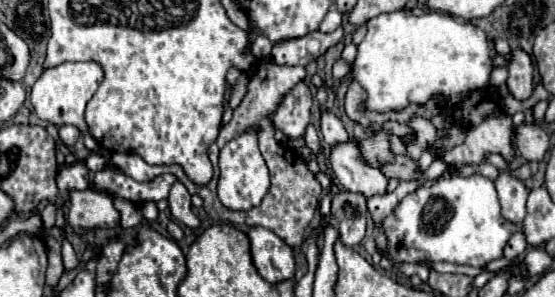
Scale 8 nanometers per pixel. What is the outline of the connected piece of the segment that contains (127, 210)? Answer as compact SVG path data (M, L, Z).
M114 196L114 204L116 204L116 208L120 210L120 216L122 216L122 220L120 220L122 228L128 230L128 228L134 228L134 226L142 224L144 216L142 216L142 212L140 212L140 208L136 204L130 204L126 200L118 200L116 196Z

